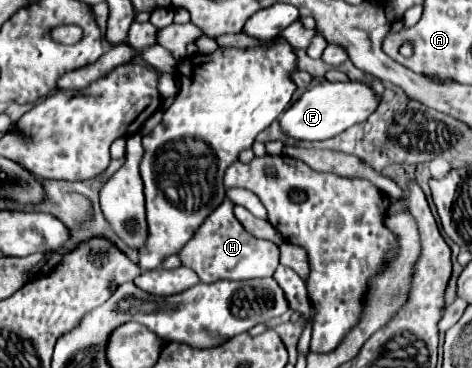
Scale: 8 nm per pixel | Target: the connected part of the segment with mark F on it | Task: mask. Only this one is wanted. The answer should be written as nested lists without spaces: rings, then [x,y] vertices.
[[[324,81],[316,87],[310,87],[296,103],[292,103],[280,117],[280,125],[294,139],[322,141],[322,139],[336,137],[348,127],[366,121],[372,115],[372,111],[376,111],[376,107],[378,107],[378,97],[368,83],[364,81],[346,81],[346,83]]]

